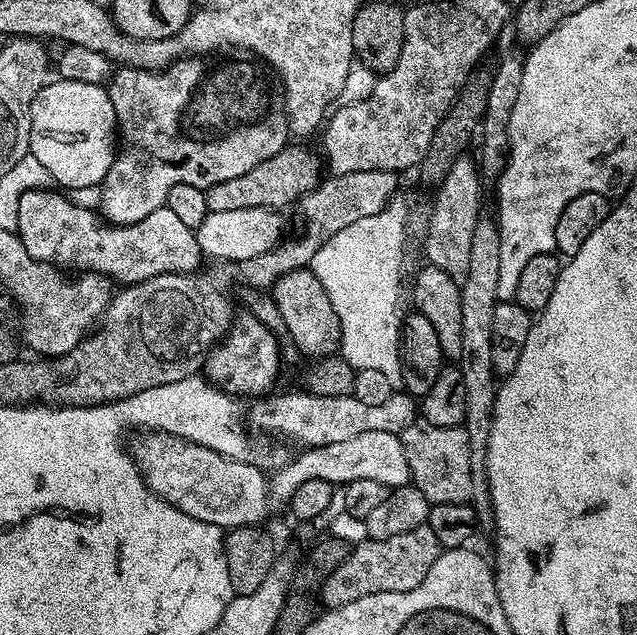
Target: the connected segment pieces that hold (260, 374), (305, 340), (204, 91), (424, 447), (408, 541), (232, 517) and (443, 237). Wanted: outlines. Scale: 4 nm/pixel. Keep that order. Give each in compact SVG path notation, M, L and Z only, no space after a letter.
M249 314L237 315L219 344L204 357L202 372L217 388L237 397L256 396L259 392L271 393L272 383L282 370L279 344L274 334L256 318Z
M311 267L296 268L279 276L272 285L270 293L278 304L279 313L290 330L291 337L304 358L318 361L324 357L335 356L341 351L340 313L338 305L330 302L322 282L312 273Z
M203 55L182 56L169 68L162 68L155 72L145 68L120 66L111 73L106 87L110 102L114 106L118 125L118 151L116 160L110 166L104 183L100 185L102 202L99 211L107 223L133 224L134 222L142 222L142 218L146 218L146 214L154 214L154 210L167 205L170 186L185 184L206 190L218 182L226 182L226 178L238 178L238 174L246 174L246 170L254 170L254 166L258 166L258 162L266 162L266 158L274 158L274 154L278 154L289 143L290 133L288 130L288 112L284 108L284 89L272 69L259 58L244 58L248 60L216 59L220 58L205 58Z
M420 418L415 424L406 426L399 437L406 450L406 462L410 462L411 483L422 490L429 505L471 501L470 438L464 427L432 426Z
M428 523L418 526L418 530L409 530L407 534L398 534L394 538L364 539L349 551L346 562L342 562L342 566L338 566L338 570L325 575L320 586L323 607L331 610L346 606L350 602L358 602L358 598L366 598L370 594L414 590L422 582L422 578L426 578L426 574L430 574L430 566L434 566L434 562L438 562L441 551L438 537L434 535L434 530L430 530Z
M140 434L137 436L140 437L138 437L133 444L130 444L130 455L132 459L135 460L136 466L140 470L140 475L144 478L144 483L148 485L148 489L154 494L158 494L163 500L170 502L178 510L182 510L182 514L190 514L190 518L201 520L207 524L213 524L214 526L218 526L225 530L231 530L233 528L250 528L265 523L263 520L268 516L268 504L270 505L270 480L263 467L255 464L248 464L244 460L235 460L233 456L223 456L214 450L210 450L206 446L192 444L189 440L180 440L176 436L169 436L167 434Z
M463 156L451 166L451 172L440 185L437 185L436 200L432 208L432 216L428 222L426 238L424 240L424 252L428 264L436 265L445 270L456 284L464 284L470 272L471 247L474 240L474 228L482 212L482 190L480 188L481 175L475 166Z

